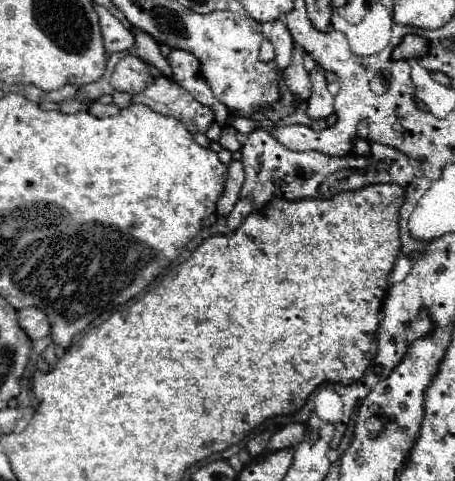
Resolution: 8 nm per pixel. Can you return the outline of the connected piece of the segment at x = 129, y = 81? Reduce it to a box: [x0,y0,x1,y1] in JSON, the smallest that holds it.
[111,55,151,93]

